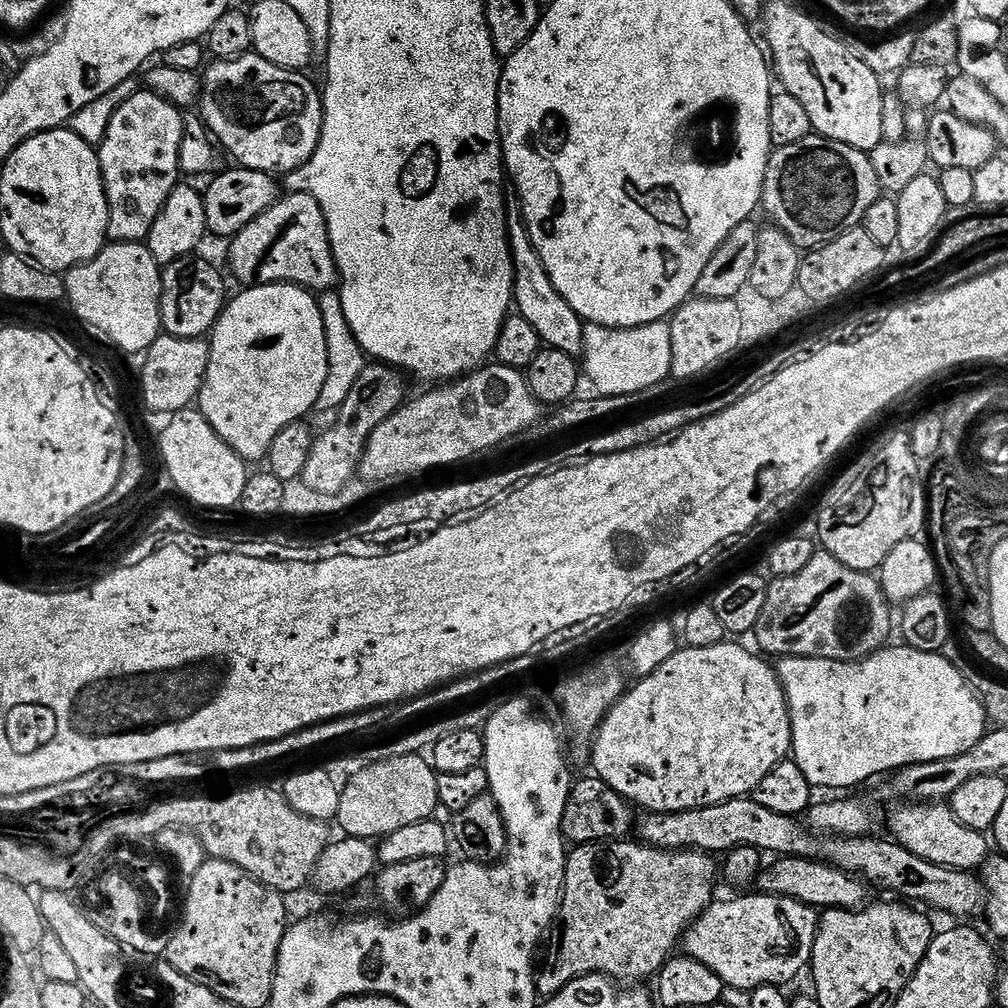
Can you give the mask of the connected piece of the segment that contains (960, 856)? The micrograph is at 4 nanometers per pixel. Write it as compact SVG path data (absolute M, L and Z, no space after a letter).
M916 802L911 806L913 808L901 807L899 821L890 825L891 831L896 831L895 839L901 848L908 849L919 860L929 860L931 864L943 864L966 873L971 873L983 865L986 859L983 840L985 837L961 824L947 803Z

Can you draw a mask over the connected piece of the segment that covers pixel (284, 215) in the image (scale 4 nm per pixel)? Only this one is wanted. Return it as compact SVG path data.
M306 192L289 193L288 197L281 197L262 215L256 216L254 222L250 223L237 233L231 241L232 252L230 254L232 272L237 280L244 286L255 286L257 284L270 284L283 281L288 270L291 270L289 279L293 283L307 286L312 290L328 288L337 283L338 273L336 260L332 256L332 247L328 237L326 218L318 206L314 197Z

